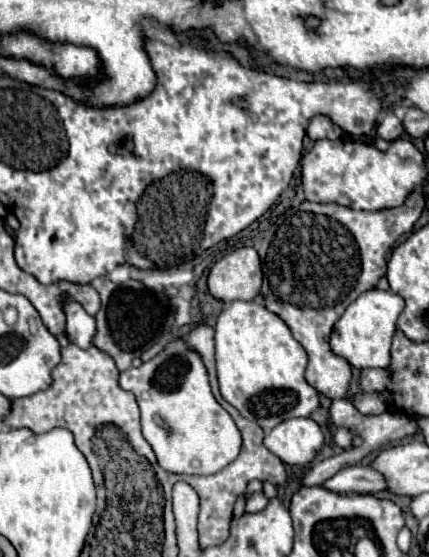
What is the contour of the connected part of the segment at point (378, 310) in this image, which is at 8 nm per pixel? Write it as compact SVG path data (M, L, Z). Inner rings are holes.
M381 289L365 291L345 309L345 313L335 323L331 341L329 341L331 351L335 355L347 359L357 369L369 369L369 367L385 369L385 367L389 367L391 339L395 335L395 323L397 323L399 313L403 311L403 307L405 307L403 299L391 291L381 291Z

